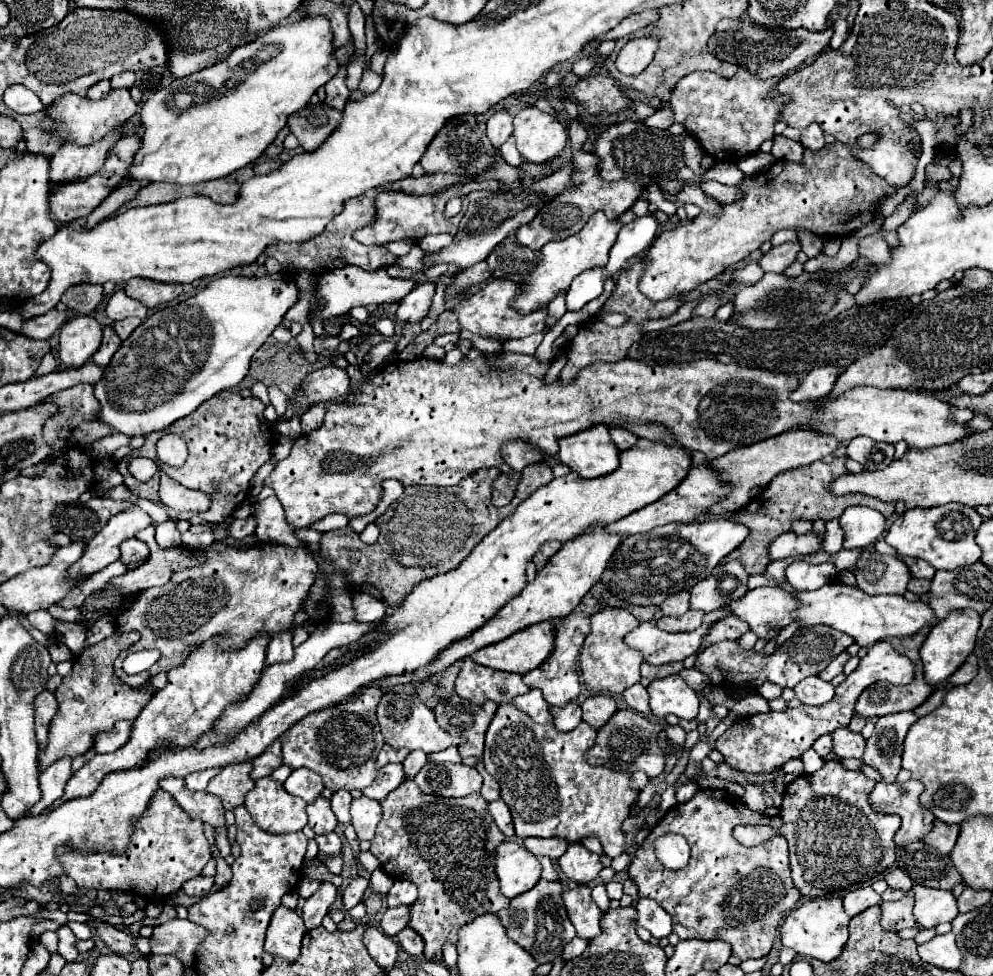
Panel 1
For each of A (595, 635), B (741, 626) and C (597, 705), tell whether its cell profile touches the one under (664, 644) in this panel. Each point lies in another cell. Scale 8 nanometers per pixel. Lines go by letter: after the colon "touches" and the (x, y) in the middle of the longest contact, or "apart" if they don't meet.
A: touches (632, 646)
B: touches (709, 627)
C: apart

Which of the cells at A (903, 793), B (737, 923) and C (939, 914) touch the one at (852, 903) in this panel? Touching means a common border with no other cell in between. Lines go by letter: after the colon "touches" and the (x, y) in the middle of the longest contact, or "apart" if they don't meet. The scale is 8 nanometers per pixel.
A: apart
B: apart
C: apart

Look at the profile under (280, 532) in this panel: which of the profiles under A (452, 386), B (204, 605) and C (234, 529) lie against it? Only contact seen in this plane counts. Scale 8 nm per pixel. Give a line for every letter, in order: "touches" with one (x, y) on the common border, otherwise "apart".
A: touches (284, 512)
B: touches (280, 543)
C: touches (255, 522)

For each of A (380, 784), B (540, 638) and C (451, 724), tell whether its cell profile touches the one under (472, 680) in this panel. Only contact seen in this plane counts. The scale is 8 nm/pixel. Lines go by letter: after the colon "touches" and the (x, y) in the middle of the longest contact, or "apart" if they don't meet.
A: apart
B: touches (494, 668)
C: touches (474, 702)

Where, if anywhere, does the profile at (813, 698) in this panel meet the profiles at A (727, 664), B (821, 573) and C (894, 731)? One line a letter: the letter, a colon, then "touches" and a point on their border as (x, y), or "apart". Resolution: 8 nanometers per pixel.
A: touches (805, 678)
B: apart
C: apart

